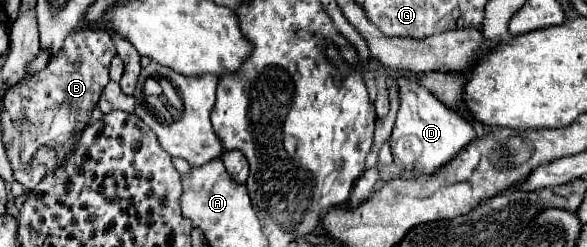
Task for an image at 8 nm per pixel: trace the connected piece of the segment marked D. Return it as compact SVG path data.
M400 71L398 77L398 91L400 91L400 109L392 131L392 155L394 163L400 169L408 173L430 175L478 137L472 121L464 113L452 111L450 107L440 103L426 87L406 77L404 71Z

